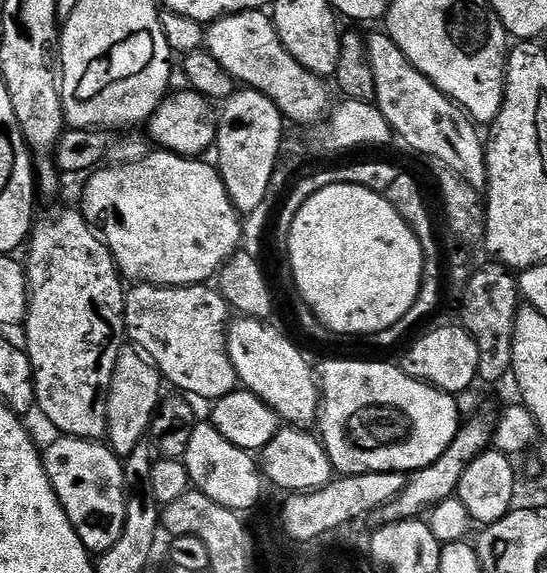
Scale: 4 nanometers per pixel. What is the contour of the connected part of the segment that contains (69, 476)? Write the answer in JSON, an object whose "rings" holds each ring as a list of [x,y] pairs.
{"rings":[[[60,435],[42,453],[43,469],[81,542],[92,554],[108,552],[127,524],[125,464],[106,443]]]}

